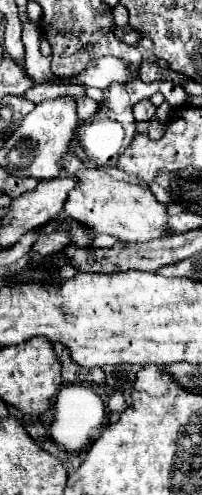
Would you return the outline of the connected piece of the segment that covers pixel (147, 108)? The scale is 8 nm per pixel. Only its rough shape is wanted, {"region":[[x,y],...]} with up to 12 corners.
{"region":[[150,100],[134,106],[134,120],[152,120],[156,108]]}

